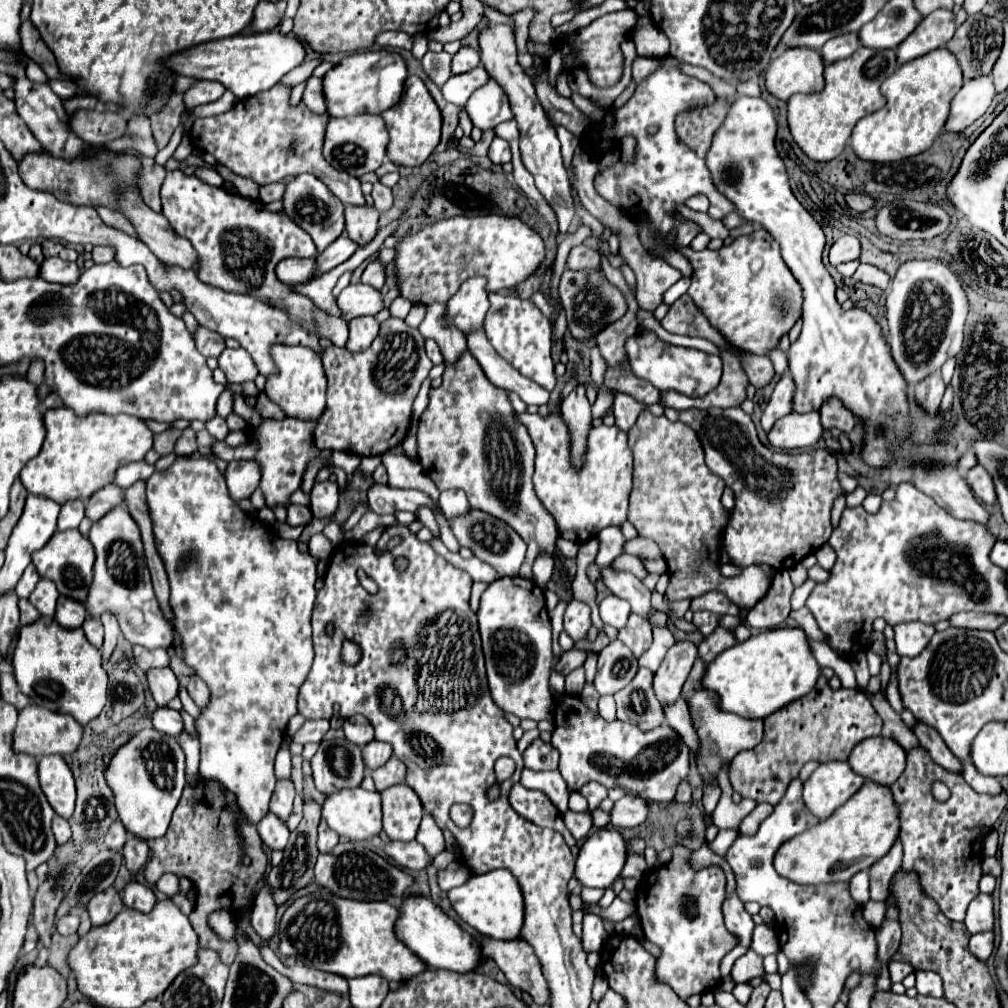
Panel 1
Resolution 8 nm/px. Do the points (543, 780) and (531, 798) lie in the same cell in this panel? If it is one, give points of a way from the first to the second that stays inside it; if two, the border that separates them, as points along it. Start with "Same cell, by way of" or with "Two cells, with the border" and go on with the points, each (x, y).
Two cells, with the border (520, 783), (525, 787), (544, 791), (545, 795), (551, 798), (553, 805), (562, 814)

